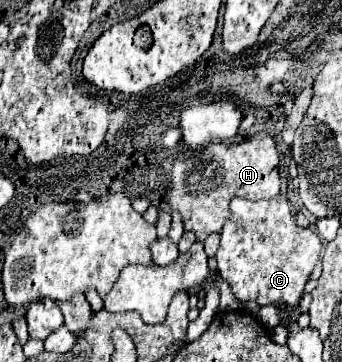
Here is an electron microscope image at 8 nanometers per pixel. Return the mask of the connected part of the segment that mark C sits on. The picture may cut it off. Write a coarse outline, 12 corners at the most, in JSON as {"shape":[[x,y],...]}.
{"shape":[[283,197],[231,201],[217,271],[239,301],[299,303],[323,241]]}

